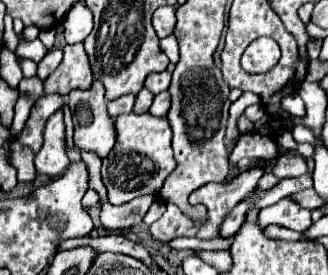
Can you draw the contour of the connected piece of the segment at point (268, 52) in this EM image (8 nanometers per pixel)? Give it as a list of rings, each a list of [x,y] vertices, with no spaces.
[[[257,39],[249,43],[241,57],[241,67],[247,73],[265,73],[279,61],[279,47],[273,39]]]

